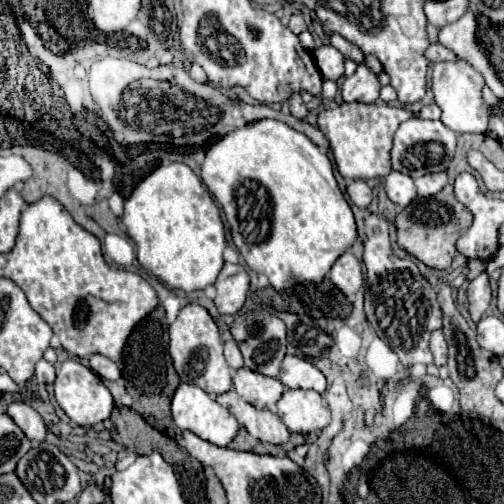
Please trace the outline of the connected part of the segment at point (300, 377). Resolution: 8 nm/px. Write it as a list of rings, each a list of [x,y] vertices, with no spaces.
[[[286,356],[278,374],[278,380],[286,388],[302,388],[302,390],[316,390],[324,392],[326,390],[326,378],[324,374],[310,362],[298,358],[298,356]]]

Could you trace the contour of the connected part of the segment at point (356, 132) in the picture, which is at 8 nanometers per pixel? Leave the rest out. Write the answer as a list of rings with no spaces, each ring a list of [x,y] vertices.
[[[342,102],[336,108],[318,114],[318,126],[330,142],[338,172],[346,180],[384,180],[392,172],[390,150],[392,136],[396,128],[408,120],[412,114],[404,108],[394,108],[388,104],[362,104],[362,102]]]

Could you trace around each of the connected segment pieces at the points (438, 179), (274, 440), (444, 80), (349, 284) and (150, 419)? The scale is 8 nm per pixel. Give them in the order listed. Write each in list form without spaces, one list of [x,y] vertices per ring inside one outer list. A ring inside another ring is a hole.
[[[436,172],[432,176],[422,176],[416,180],[418,196],[434,196],[446,186],[446,172]]]
[[[230,390],[226,394],[220,394],[216,398],[216,402],[224,408],[228,408],[236,420],[240,422],[240,426],[244,426],[248,430],[248,434],[252,434],[254,438],[268,442],[268,444],[284,444],[290,438],[288,428],[282,424],[282,420],[272,414],[270,410],[260,412],[258,408],[252,408],[252,404],[240,400],[240,396],[236,396],[236,390]]]
[[[456,58],[454,62],[441,61],[436,62],[432,66],[432,94],[434,94],[434,102],[438,104],[438,108],[442,110],[442,124],[450,130],[454,130],[456,134],[464,134],[464,132],[474,132],[474,134],[484,134],[488,130],[488,116],[490,110],[484,104],[482,98],[482,88],[484,88],[484,78],[478,70],[472,68],[470,62]]]
[[[344,252],[330,270],[330,280],[346,296],[354,296],[364,286],[364,274],[360,262],[352,252]]]
[[[158,306],[148,318],[144,318],[128,338],[128,344],[124,348],[122,358],[122,376],[126,380],[126,390],[134,398],[134,410],[156,430],[170,436],[172,440],[180,440],[178,428],[172,422],[170,414],[170,402],[180,386],[180,378],[172,366],[172,358],[168,352],[168,322],[164,308]],[[160,382],[160,384],[158,384]]]

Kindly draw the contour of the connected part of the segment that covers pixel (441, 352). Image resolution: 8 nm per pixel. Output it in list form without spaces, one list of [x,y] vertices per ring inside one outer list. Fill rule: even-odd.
[[[432,332],[430,350],[434,354],[434,364],[436,366],[444,366],[446,364],[446,356],[448,356],[448,346],[446,346],[446,338],[444,338],[442,332]]]

